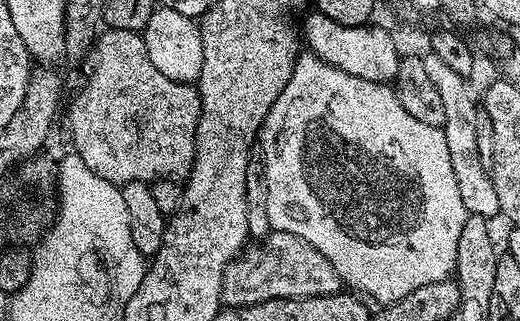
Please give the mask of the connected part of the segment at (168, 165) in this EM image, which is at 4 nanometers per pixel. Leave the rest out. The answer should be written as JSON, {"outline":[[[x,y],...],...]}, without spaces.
{"outline":[[[103,29],[97,35],[93,54],[98,63],[95,64],[86,87],[75,96],[74,103],[70,106],[73,153],[79,154],[84,164],[88,164],[92,172],[96,172],[96,176],[115,184],[153,184],[161,178],[177,175],[177,170],[189,171],[194,162],[194,137],[202,111],[197,89],[189,82],[168,80],[164,72],[156,69],[156,64],[148,60],[145,37],[137,30]]]}

